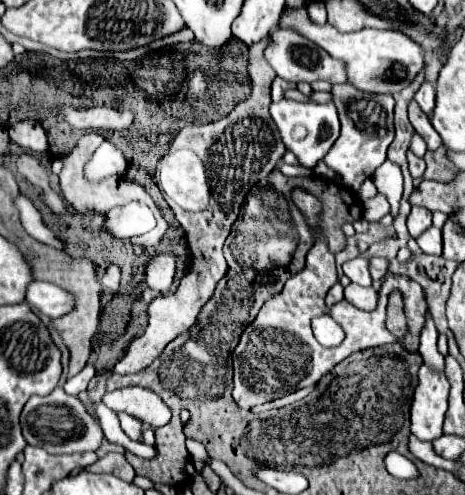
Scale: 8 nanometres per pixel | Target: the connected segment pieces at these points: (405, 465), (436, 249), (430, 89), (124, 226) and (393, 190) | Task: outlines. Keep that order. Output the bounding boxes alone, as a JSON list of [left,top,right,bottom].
[[384,452,419,479],[416,226,442,254],[414,82,434,116],[104,202,156,238],[372,162,402,218]]

